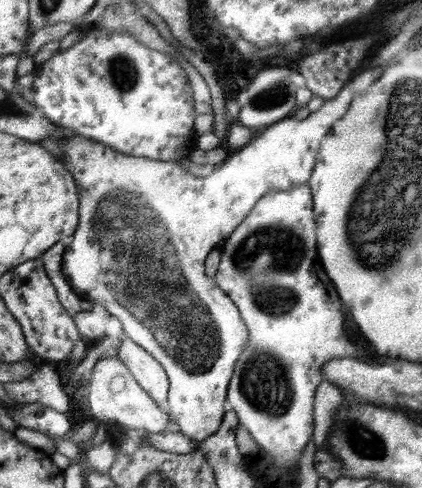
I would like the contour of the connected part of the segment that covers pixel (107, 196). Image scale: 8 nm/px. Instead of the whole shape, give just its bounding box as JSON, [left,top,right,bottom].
[62,80,370,441]

